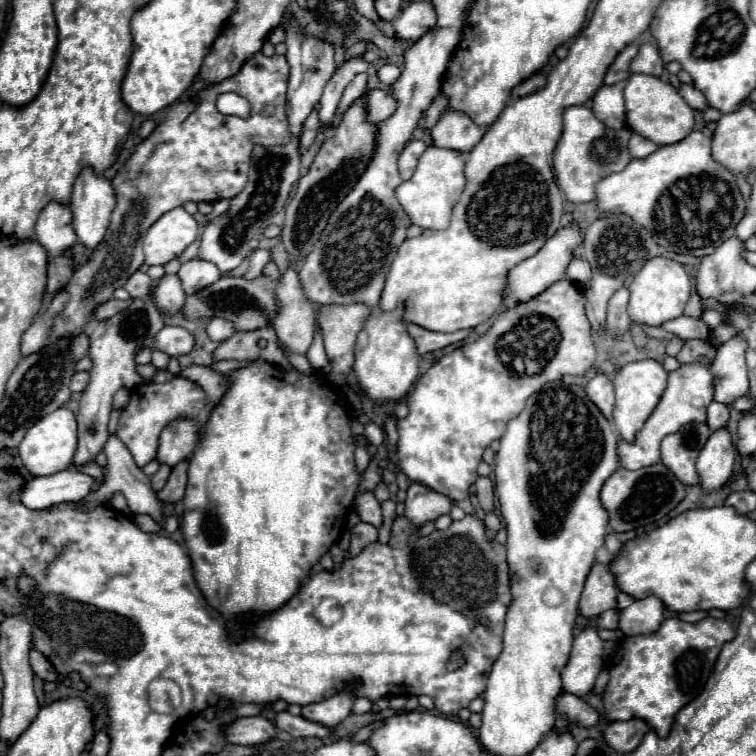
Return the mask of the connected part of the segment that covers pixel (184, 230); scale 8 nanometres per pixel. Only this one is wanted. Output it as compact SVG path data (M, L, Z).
M173 208L163 214L143 236L145 264L167 264L177 258L199 234L197 220L185 208Z

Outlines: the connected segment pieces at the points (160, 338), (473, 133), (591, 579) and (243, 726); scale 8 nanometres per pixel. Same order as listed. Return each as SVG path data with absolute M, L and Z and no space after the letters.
M163 326L163 330L159 330L159 334L155 334L155 346L151 346L153 350L161 350L167 352L169 356L181 356L193 350L195 338L179 326Z
M445 110L437 124L431 128L431 138L435 146L469 152L479 142L483 132L485 128L477 126L467 114L457 110Z
M595 562L585 580L579 612L585 618L597 618L601 612L617 608L617 592L609 562Z
M253 716L253 718L239 718L231 722L227 728L227 742L231 744L267 744L275 738L275 726L263 718L263 716Z

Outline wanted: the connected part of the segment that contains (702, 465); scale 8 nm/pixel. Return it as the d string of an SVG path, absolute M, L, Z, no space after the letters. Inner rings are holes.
M727 428L715 430L697 458L697 472L701 476L701 486L707 492L719 490L733 474L735 448Z

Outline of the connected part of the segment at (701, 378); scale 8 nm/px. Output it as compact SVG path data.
M699 358L689 364L681 364L677 370L669 372L669 384L665 394L649 420L645 422L643 430L637 434L635 444L625 440L619 442L619 464L627 470L639 470L643 466L651 466L659 462L659 444L667 434L677 432L681 426L689 422L705 422L705 410L713 400L713 374L711 374L711 360Z

